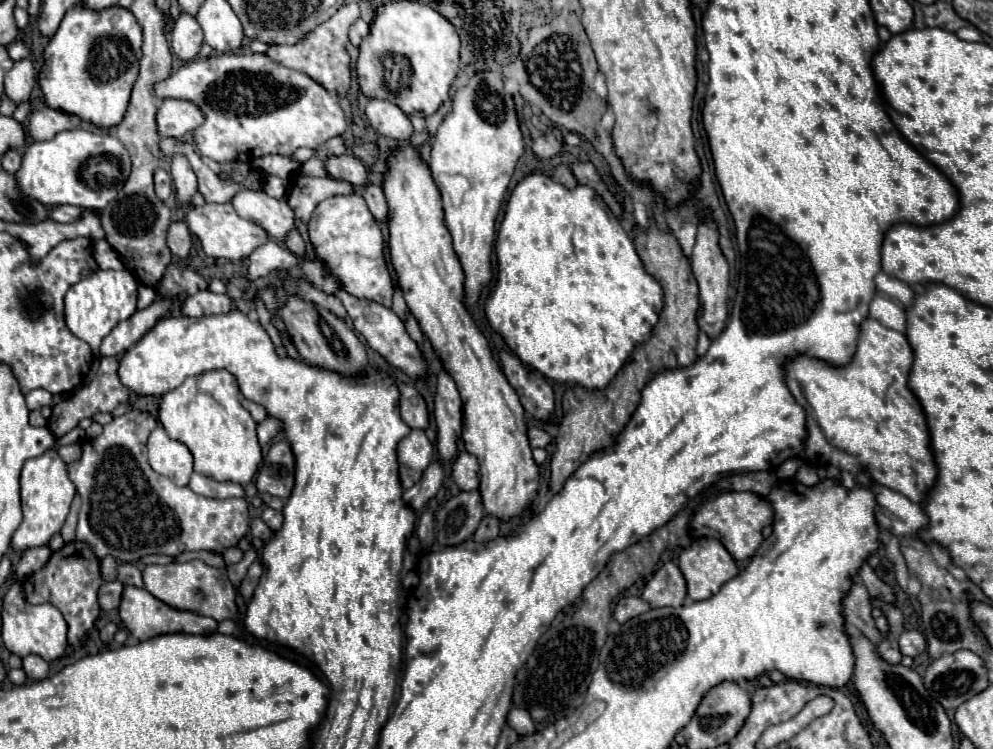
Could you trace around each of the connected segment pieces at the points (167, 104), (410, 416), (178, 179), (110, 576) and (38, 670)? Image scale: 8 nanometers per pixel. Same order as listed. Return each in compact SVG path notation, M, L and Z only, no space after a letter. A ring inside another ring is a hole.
M163 99L157 107L157 131L159 137L183 137L197 129L205 121L197 105L179 99Z
M399 383L399 391L401 391L401 419L411 429L427 429L429 413L421 393L415 387L409 387L405 383Z
M177 153L177 157L171 159L171 177L175 183L177 197L181 199L183 205L187 205L191 201L193 193L198 191L198 181L189 161L185 161L185 157L181 157L181 153Z
M108 555L101 560L100 573L104 581L114 581L117 579L118 562L116 559Z
M27 655L23 659L23 669L25 669L29 681L41 681L49 675L49 663L37 655Z

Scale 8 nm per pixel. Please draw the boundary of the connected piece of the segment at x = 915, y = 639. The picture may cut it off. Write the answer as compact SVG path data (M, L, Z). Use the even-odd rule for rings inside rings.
M903 631L901 637L899 637L899 649L901 649L903 655L917 657L919 653L925 651L925 647L927 647L927 641L917 631Z

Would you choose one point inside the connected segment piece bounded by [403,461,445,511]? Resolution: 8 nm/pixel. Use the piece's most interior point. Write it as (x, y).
(422, 491)

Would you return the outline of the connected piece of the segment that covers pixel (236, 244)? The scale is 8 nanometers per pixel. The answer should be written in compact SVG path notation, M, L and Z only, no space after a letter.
M205 203L203 207L189 207L185 221L189 231L199 237L203 251L215 259L221 257L229 261L239 261L243 257L249 257L253 249L267 241L267 233L253 221L239 217L231 203Z

